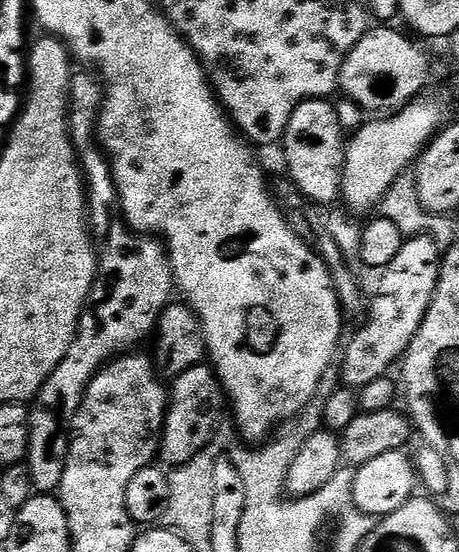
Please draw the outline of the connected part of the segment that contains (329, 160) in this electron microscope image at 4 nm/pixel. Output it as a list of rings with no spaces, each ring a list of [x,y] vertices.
[[[305,99],[290,115],[282,142],[284,161],[294,184],[304,197],[328,205],[340,197],[340,180],[344,174],[346,130],[338,123],[335,104],[328,99]]]

